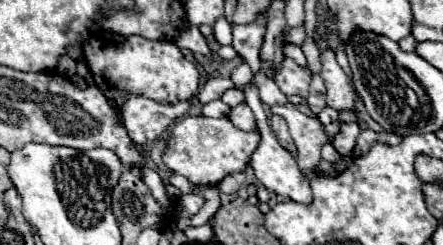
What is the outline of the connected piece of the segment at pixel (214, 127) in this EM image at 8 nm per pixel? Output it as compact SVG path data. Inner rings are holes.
M182 117L166 141L162 161L170 171L188 177L194 185L218 185L226 175L246 169L250 155L258 147L256 139L256 133L240 131L228 119Z

